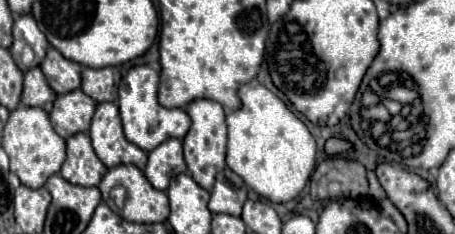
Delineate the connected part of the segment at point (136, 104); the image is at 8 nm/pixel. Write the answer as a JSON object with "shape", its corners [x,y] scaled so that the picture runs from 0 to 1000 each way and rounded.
{"shape":[[[292,282],[279,325],[266,333],[262,359],[262,479],[270,513],[275,590],[319,650],[332,650],[336,632],[345,632],[345,615],[363,607],[367,590],[402,590],[420,538],[420,504],[407,470],[371,470],[345,436],[345,368],[349,316],[327,282]]]}

